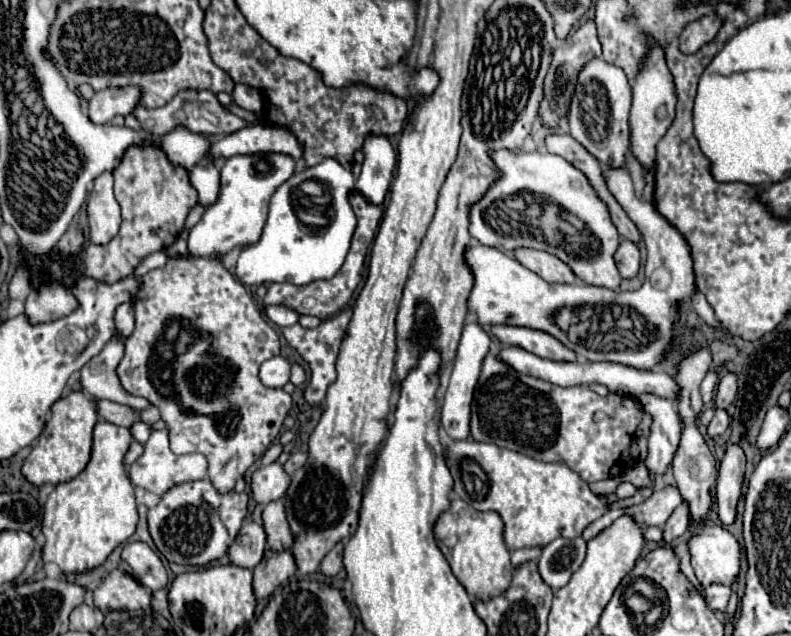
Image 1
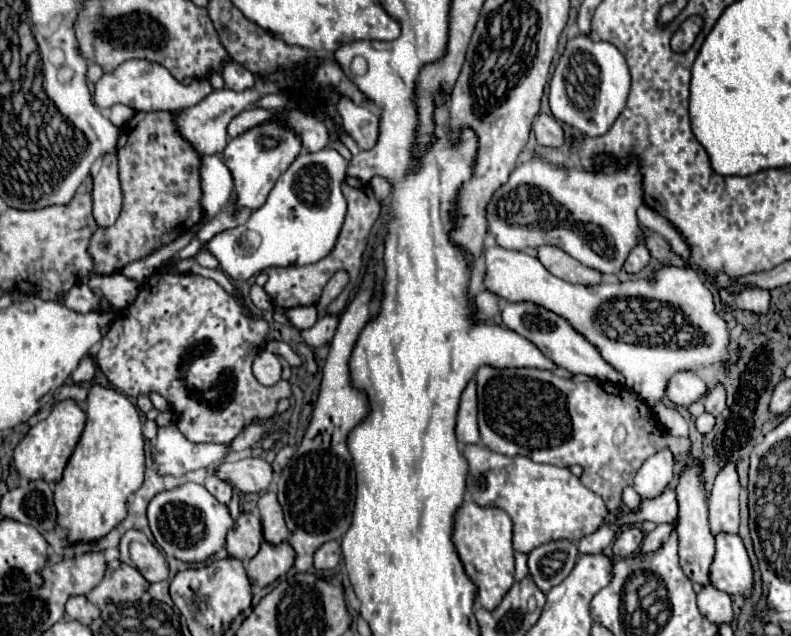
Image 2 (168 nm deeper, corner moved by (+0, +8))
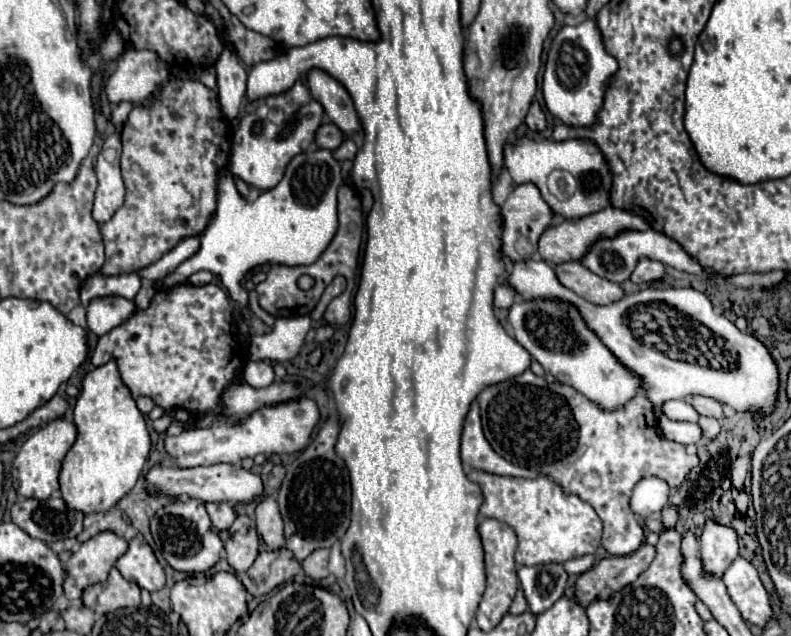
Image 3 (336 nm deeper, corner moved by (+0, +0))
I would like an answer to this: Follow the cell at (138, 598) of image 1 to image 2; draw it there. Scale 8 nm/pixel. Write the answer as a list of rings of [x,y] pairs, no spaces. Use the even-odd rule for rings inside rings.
[[[118,564],[118,568],[108,566],[104,580],[88,592],[88,600],[100,608],[108,602],[136,602],[146,592],[148,582],[136,568],[128,564]]]

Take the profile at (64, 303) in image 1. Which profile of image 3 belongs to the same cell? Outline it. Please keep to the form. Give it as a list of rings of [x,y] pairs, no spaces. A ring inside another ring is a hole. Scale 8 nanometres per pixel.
[[[94,298],[86,306],[88,330],[96,336],[104,336],[112,328],[120,326],[134,310],[136,304],[126,298]]]

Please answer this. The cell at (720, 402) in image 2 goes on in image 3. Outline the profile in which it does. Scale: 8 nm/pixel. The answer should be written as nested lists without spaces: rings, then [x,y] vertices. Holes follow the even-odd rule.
[[[700,416],[698,424],[700,424],[702,432],[704,432],[704,438],[710,438],[710,440],[712,440],[712,438],[716,438],[716,436],[718,436],[718,432],[720,432],[720,422],[718,422],[716,418]]]

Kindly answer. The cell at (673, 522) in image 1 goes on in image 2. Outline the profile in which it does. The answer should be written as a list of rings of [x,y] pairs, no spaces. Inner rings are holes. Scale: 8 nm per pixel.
[[[658,524],[652,532],[648,532],[640,546],[640,554],[656,552],[664,544],[664,540],[668,538],[668,532],[672,532],[672,528],[674,528],[674,524]]]

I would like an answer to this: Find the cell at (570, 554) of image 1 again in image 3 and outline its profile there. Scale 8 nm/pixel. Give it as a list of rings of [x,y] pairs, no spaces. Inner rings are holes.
[[[558,562],[550,564],[536,564],[536,566],[522,566],[518,572],[522,582],[528,608],[534,614],[548,610],[566,590],[568,572]]]

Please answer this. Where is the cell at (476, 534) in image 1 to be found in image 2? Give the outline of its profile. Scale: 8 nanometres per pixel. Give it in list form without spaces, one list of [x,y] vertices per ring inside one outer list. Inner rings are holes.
[[[464,502],[454,518],[452,540],[466,568],[466,574],[478,586],[478,604],[486,610],[494,610],[514,584],[514,548],[510,516],[498,508],[480,508],[474,502]]]

